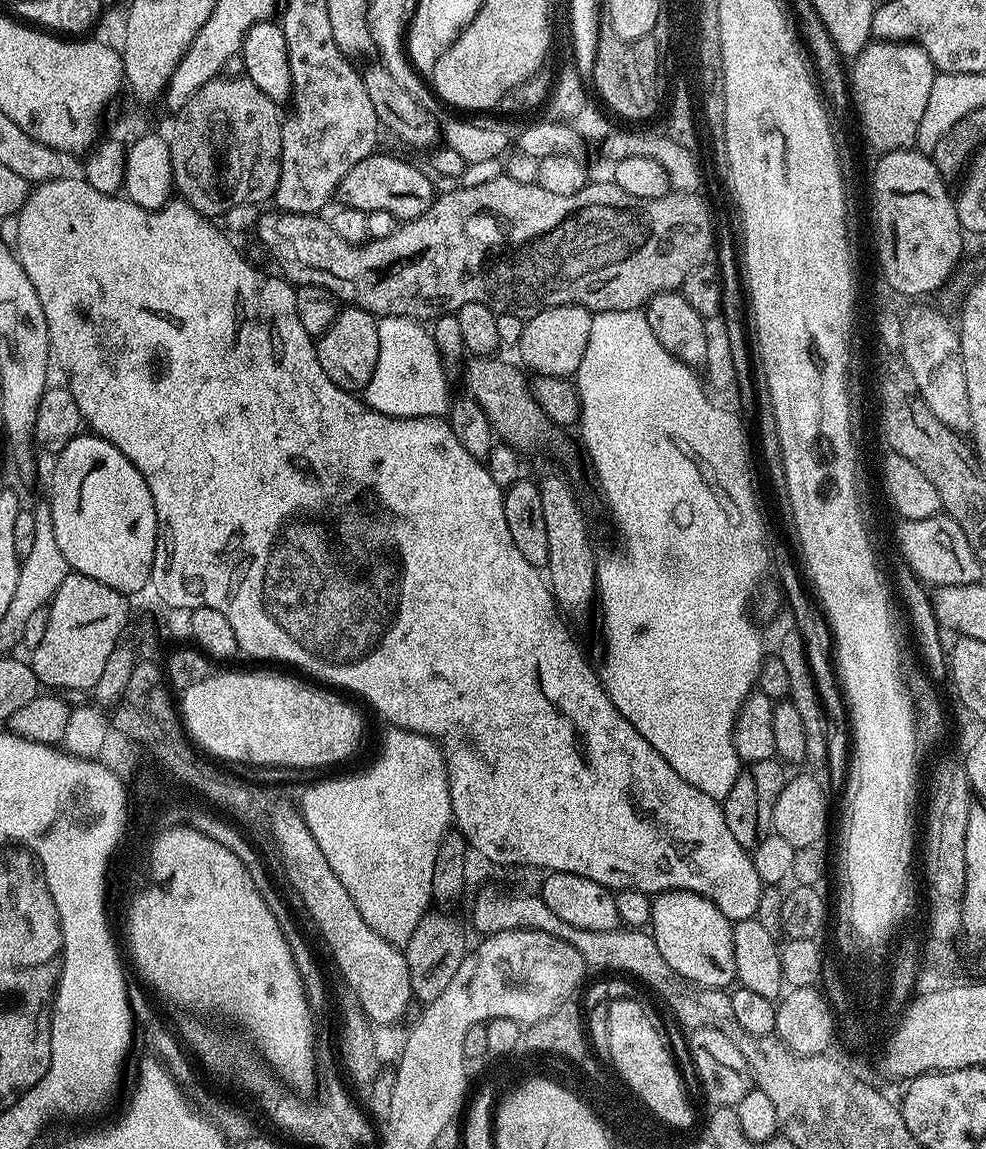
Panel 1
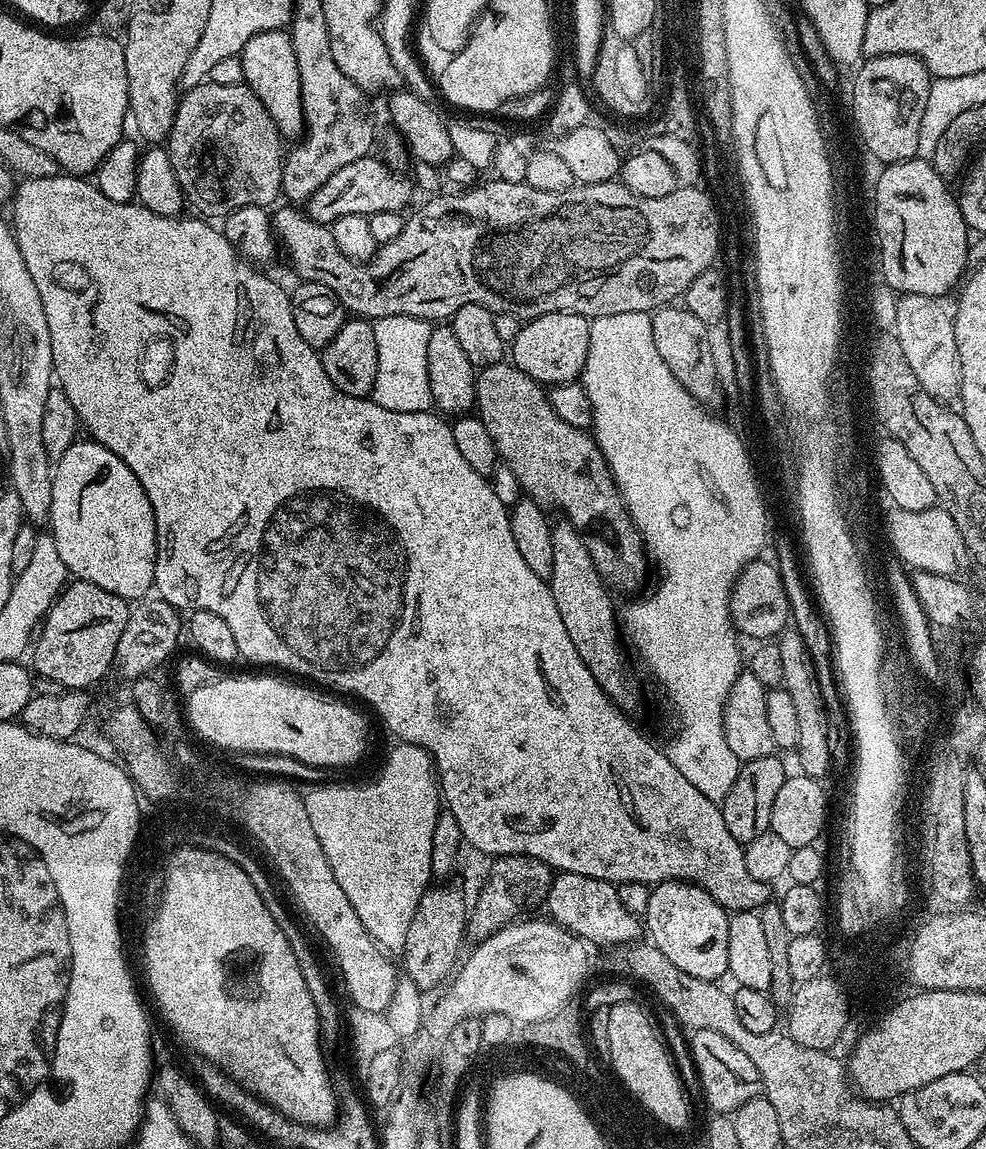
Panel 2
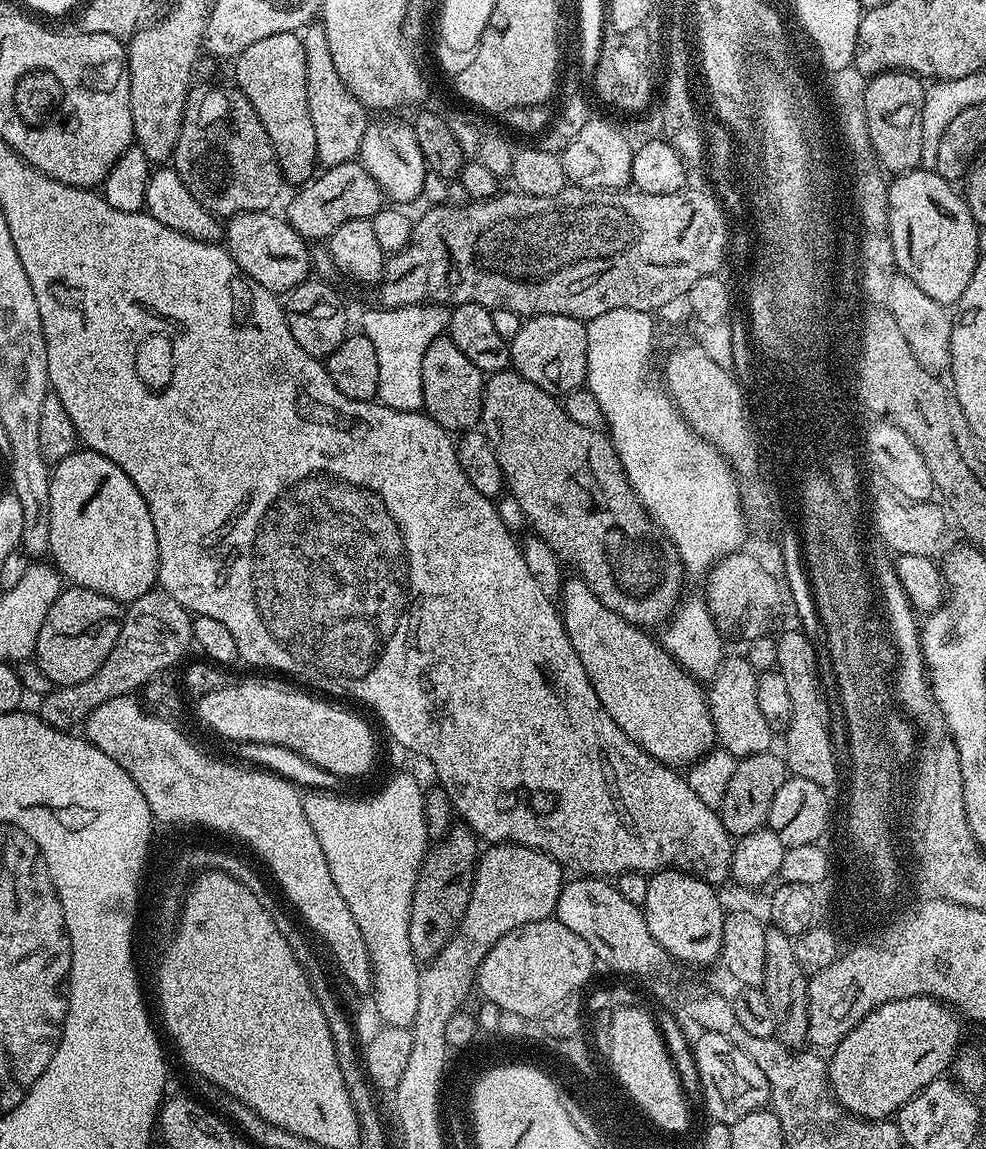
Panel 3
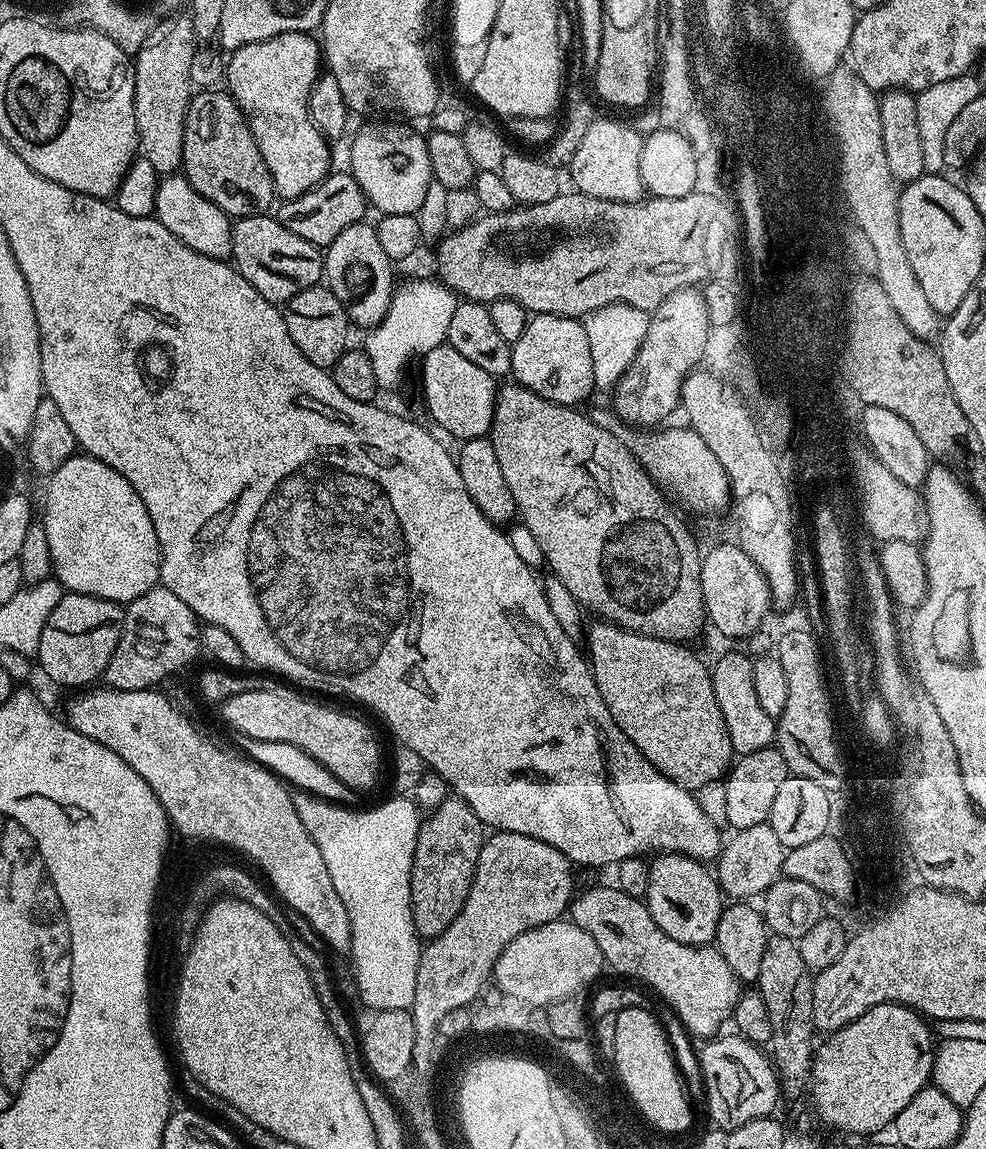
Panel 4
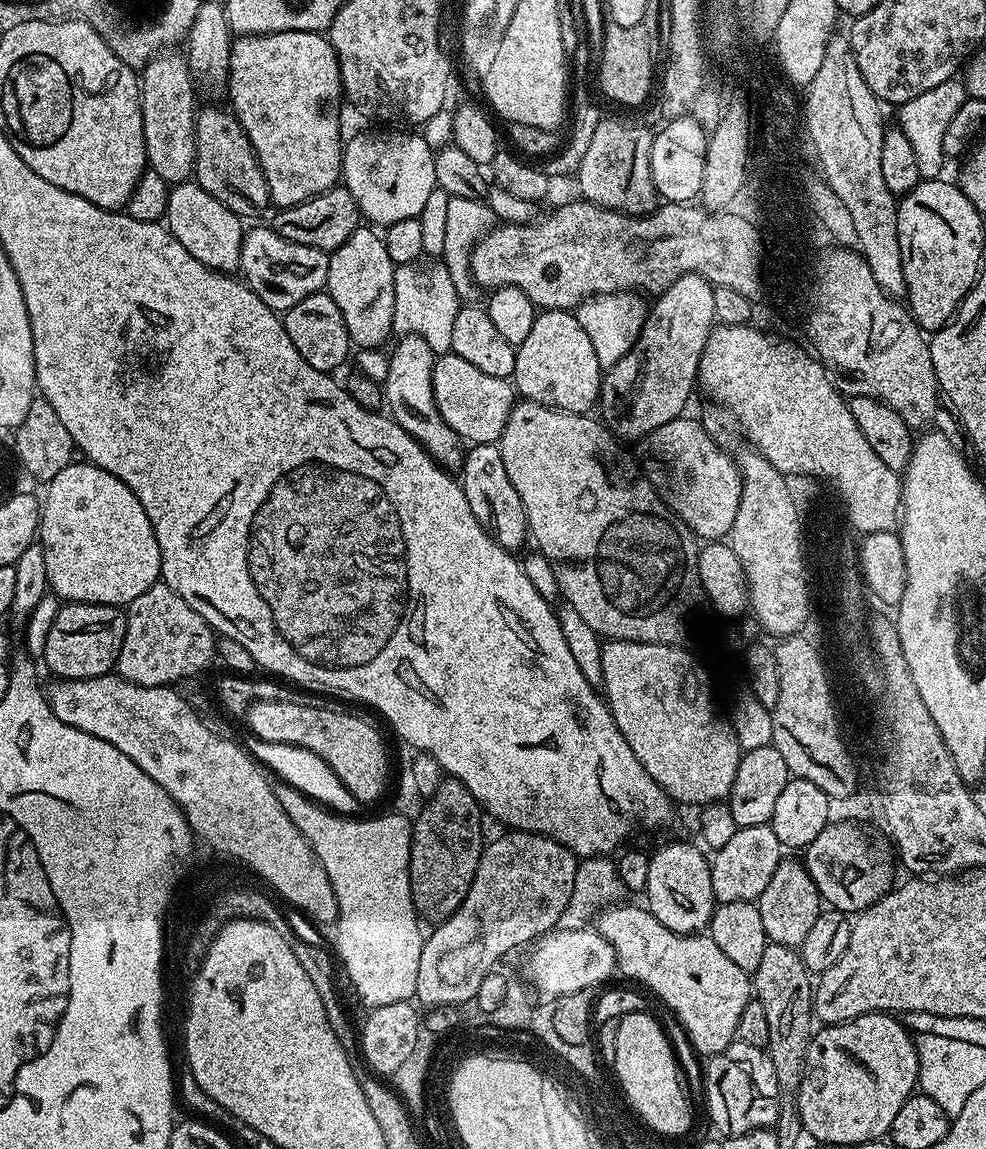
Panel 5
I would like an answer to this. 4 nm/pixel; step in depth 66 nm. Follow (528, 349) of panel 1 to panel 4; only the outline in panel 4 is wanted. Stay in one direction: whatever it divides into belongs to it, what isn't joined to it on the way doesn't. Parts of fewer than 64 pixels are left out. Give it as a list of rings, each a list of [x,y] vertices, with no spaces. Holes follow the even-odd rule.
[[[536,314],[531,317],[522,330],[522,338],[512,344],[512,371],[515,383],[526,386],[534,394],[546,398],[555,404],[580,406],[580,403],[597,387],[594,378],[594,358],[590,358],[590,338],[586,338],[586,330],[579,319],[571,316],[555,316],[554,314]]]

